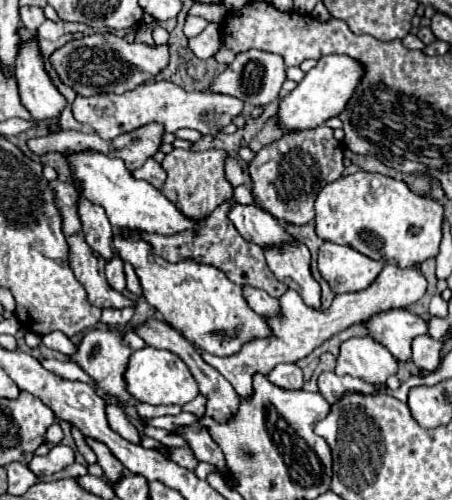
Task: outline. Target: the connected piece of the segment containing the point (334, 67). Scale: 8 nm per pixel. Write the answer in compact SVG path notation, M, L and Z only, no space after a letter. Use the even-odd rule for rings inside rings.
M325 55L317 61L317 65L305 75L305 79L287 95L281 99L279 105L279 125L285 131L303 131L323 125L327 119L337 117L343 113L347 101L355 93L359 79L363 79L365 69L359 61L355 61L349 55Z

